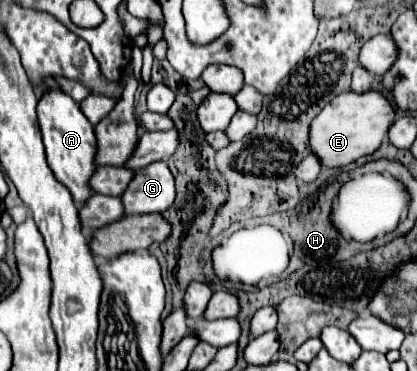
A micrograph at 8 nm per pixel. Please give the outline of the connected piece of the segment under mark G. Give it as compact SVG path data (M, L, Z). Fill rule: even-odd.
M156 161L150 163L150 167L136 171L132 183L128 183L120 199L124 203L126 215L142 215L166 211L174 203L174 197L174 177L164 161Z

